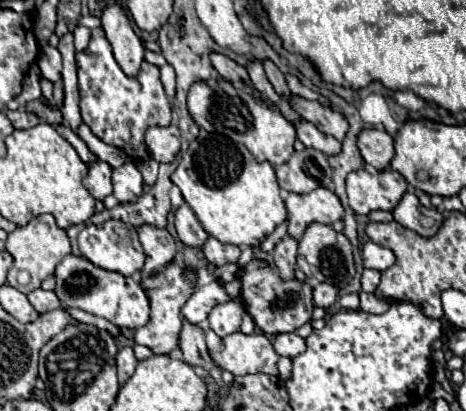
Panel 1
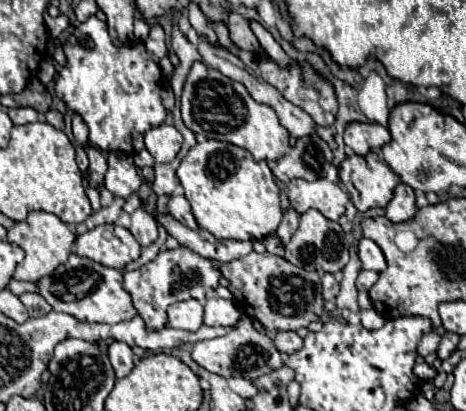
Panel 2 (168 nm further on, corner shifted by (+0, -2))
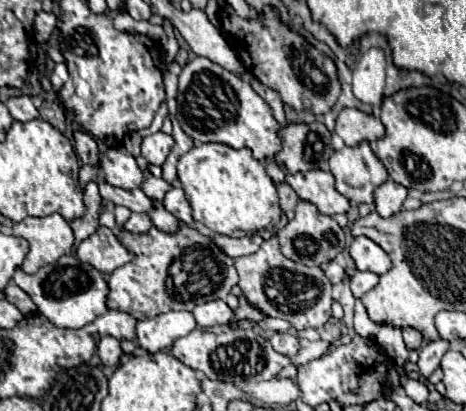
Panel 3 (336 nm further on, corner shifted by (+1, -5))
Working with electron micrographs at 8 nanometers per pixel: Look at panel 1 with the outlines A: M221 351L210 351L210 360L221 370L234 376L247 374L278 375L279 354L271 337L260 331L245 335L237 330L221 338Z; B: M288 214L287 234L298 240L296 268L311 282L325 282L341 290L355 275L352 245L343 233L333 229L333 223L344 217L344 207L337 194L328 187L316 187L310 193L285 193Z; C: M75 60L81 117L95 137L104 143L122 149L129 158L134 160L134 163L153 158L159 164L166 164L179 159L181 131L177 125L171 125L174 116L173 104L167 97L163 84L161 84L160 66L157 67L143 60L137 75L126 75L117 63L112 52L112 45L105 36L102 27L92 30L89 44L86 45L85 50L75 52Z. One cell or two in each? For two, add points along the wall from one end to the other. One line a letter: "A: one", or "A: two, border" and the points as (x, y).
A: one
B: two, border (331, 225), (314, 220), (304, 229), (298, 239)
C: two, border (170, 125), (151, 125), (144, 132), (144, 143), (150, 157)

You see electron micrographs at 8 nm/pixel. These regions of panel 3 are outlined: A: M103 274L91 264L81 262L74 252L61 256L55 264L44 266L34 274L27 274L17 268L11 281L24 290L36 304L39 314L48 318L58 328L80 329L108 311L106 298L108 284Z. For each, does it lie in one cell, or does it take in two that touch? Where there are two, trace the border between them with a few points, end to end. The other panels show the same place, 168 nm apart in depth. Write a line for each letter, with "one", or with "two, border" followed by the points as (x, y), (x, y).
A: one

